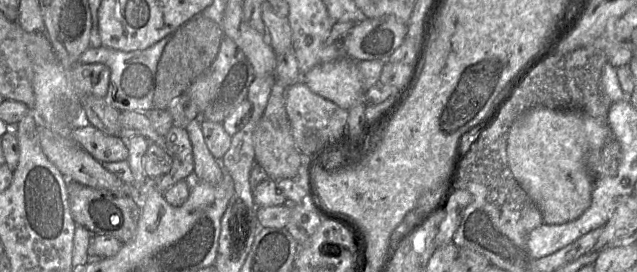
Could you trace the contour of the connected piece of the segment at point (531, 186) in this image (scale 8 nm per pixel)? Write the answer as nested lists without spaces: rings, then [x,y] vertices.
[[[534,108],[515,119],[507,139],[508,166],[515,180],[541,211],[543,224],[573,221],[590,206],[593,182],[586,168],[586,156],[592,150],[601,149],[609,135],[607,122],[578,110]]]

